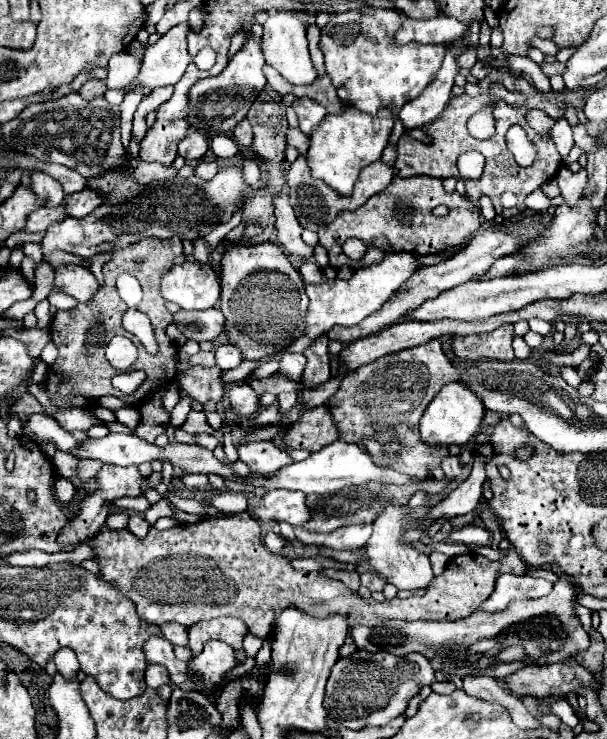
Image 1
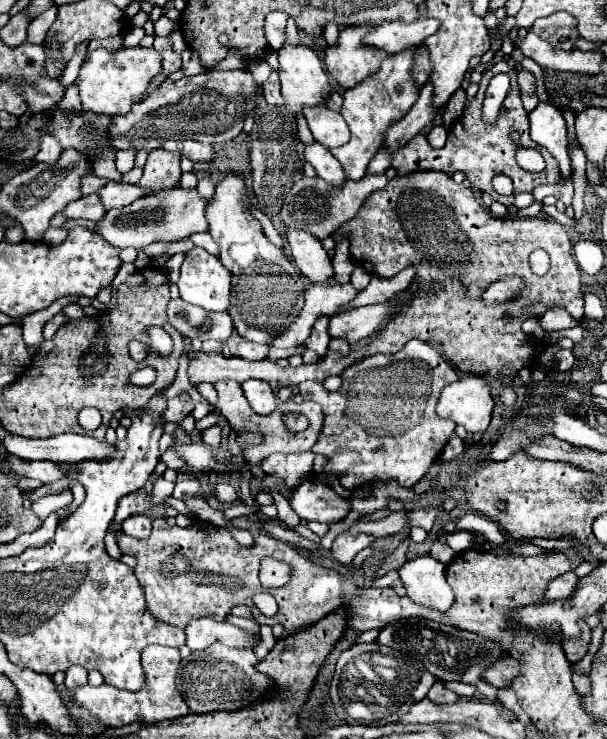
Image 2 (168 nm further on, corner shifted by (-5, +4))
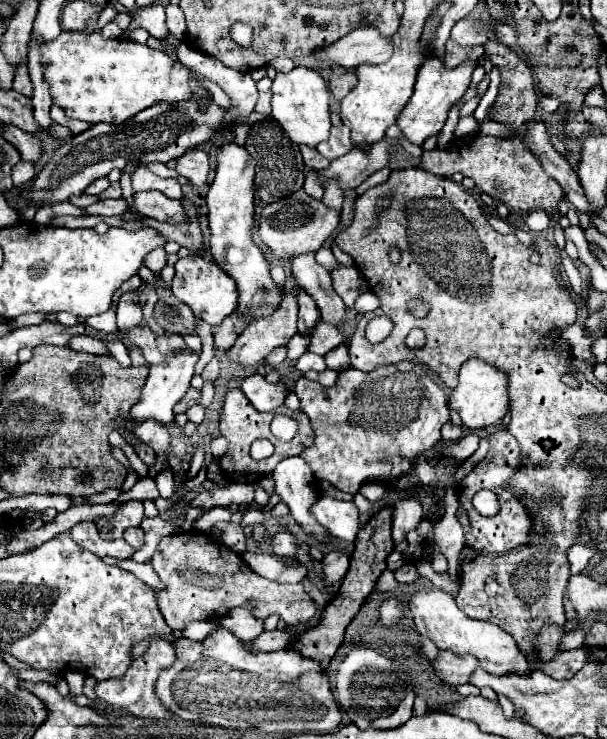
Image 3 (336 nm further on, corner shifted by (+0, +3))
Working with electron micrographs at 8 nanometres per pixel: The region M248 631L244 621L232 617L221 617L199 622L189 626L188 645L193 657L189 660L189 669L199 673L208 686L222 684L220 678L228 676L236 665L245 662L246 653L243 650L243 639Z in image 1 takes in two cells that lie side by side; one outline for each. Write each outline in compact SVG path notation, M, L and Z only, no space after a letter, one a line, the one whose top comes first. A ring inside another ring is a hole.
M221 617L199 622L189 626L188 645L192 655L202 653L205 644L211 641L221 641L232 647L235 665L245 662L246 653L243 650L243 639L248 631L244 621L232 617Z
M211 641L205 644L202 653L189 660L189 669L199 673L208 686L222 684L220 678L228 676L235 668L234 651L221 641Z

